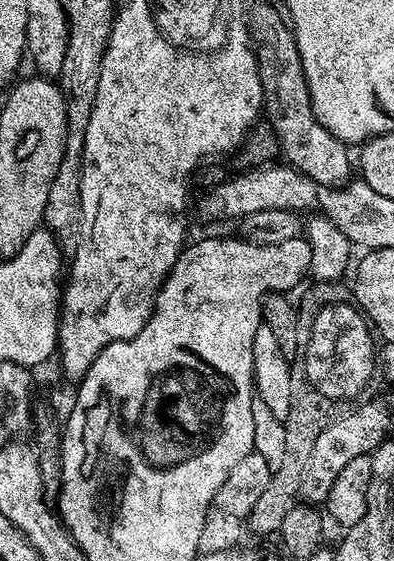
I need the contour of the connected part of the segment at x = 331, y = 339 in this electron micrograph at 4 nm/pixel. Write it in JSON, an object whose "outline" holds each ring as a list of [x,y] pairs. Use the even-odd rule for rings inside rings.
{"outline":[[[355,303],[327,304],[312,319],[308,339],[302,348],[304,376],[325,401],[352,400],[372,380],[378,368],[378,348],[372,345],[374,332]]]}

